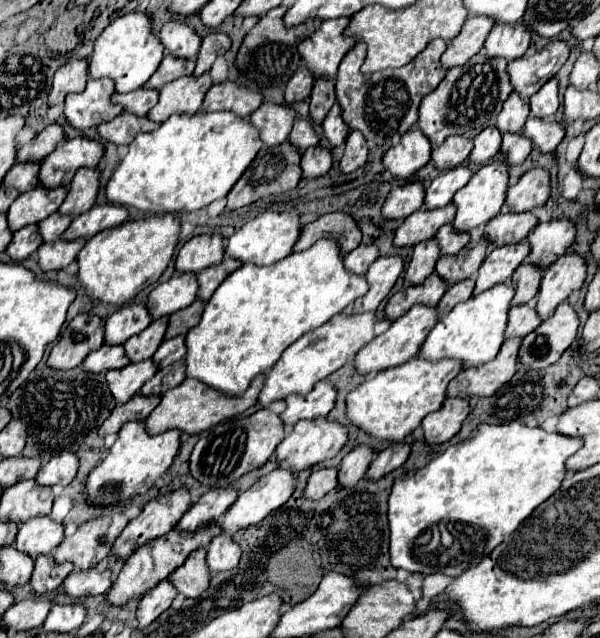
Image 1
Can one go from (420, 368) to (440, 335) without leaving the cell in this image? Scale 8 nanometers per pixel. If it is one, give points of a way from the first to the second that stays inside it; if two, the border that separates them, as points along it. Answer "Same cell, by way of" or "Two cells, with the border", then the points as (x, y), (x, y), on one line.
Two cells, with the border (417, 356), (423, 357), (424, 359), (433, 362), (440, 361), (440, 359), (445, 358), (459, 359), (463, 363), (463, 368)

